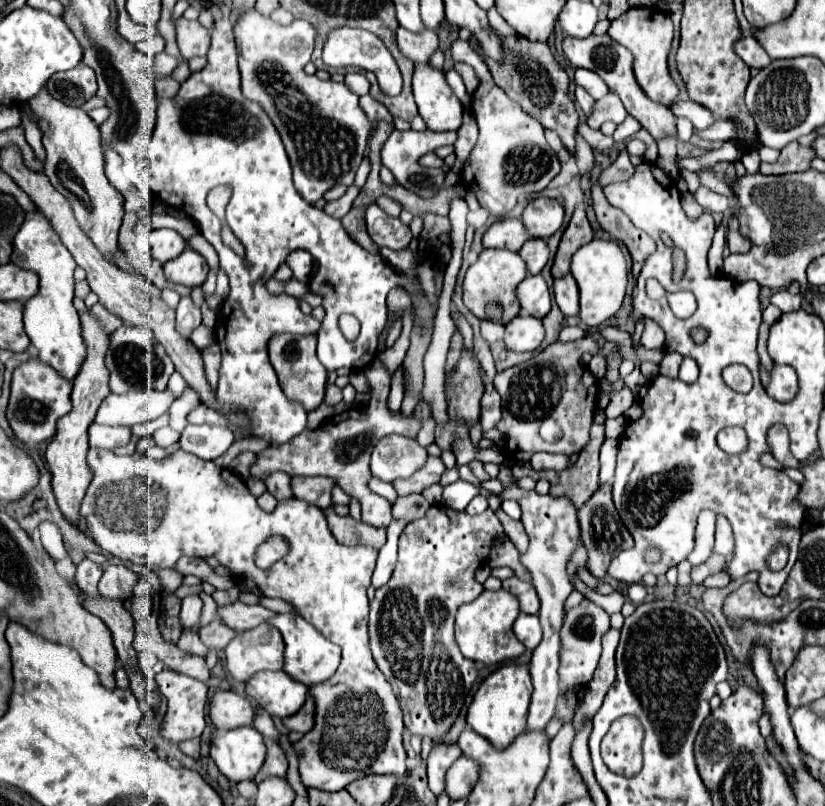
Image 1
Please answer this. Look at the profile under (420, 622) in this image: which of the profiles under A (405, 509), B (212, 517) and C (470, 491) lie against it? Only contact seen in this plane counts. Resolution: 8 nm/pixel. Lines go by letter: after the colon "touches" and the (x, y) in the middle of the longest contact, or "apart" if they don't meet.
A: touches (420, 518)
B: touches (380, 670)
C: touches (452, 507)

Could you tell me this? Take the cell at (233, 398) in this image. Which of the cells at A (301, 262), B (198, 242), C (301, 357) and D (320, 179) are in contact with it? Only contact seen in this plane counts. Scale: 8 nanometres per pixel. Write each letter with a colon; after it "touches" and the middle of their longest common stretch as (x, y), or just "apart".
A: touches (311, 258)
B: touches (212, 247)
C: touches (276, 372)
D: touches (269, 118)

